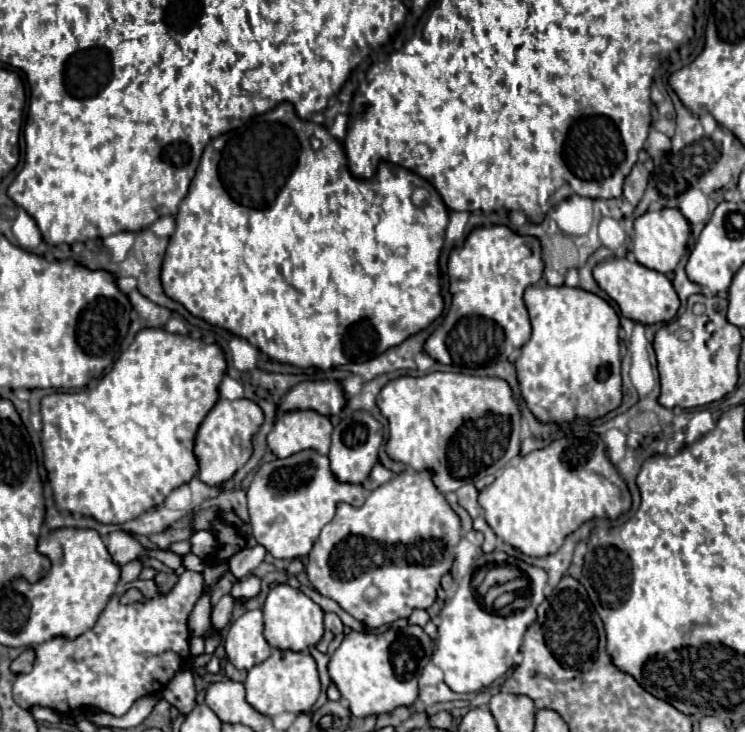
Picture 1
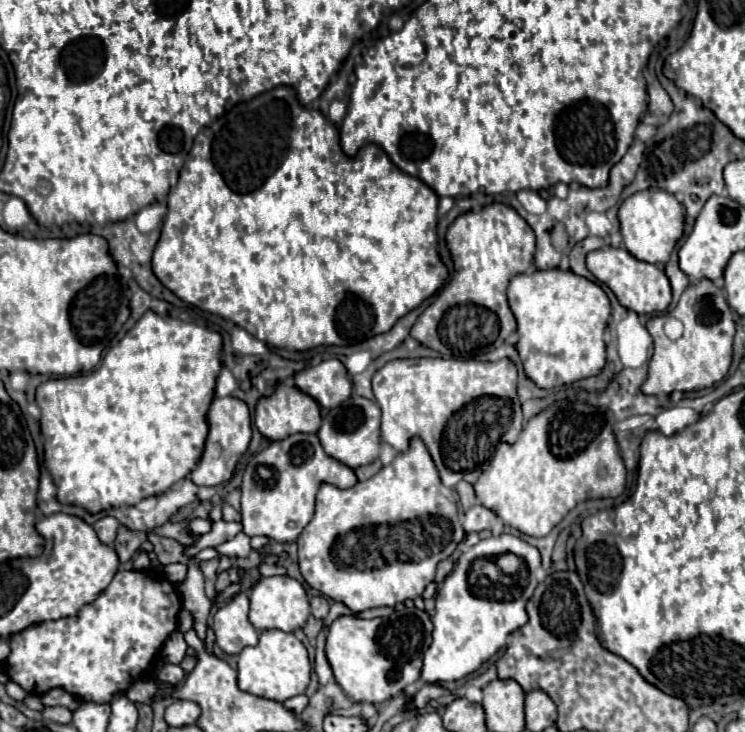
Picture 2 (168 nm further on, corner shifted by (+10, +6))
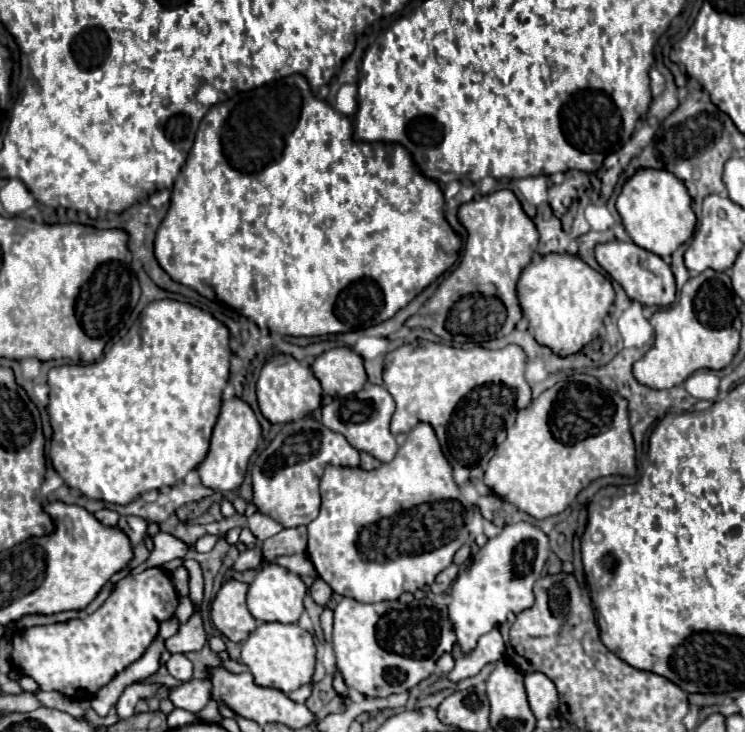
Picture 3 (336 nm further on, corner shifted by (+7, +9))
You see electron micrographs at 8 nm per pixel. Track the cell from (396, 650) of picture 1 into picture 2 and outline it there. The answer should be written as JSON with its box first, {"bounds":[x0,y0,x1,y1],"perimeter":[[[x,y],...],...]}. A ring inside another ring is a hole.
{"bounds":[326,607,432,703],"perimeter":[[[402,607],[390,617],[338,617],[326,637],[326,657],[336,683],[354,703],[382,703],[420,677],[422,655],[430,647],[432,621],[426,611]]]}

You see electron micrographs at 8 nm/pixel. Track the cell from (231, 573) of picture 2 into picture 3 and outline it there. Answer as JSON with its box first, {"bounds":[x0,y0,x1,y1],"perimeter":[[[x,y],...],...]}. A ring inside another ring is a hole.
{"bounds":[235,546,263,570],"perimeter":[[[255,546],[255,548],[247,548],[241,552],[239,560],[235,562],[235,570],[249,570],[249,568],[259,568],[263,562],[263,554],[261,554],[261,548]]]}

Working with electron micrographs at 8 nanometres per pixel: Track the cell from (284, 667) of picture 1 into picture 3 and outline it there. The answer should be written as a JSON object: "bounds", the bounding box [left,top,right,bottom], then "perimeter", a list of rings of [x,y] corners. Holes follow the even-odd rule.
{"bounds":[243,622,315,694],"perimeter":[[[263,622],[255,632],[243,642],[243,664],[249,666],[257,684],[267,688],[277,688],[285,694],[297,690],[311,682],[315,668],[315,642],[313,636],[297,624]]]}

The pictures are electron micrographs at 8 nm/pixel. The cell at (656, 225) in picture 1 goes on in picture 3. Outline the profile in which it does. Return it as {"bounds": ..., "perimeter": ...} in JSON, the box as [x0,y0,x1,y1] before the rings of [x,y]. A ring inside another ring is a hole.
{"bounds":[617,168,697,258],"perimeter":[[[639,168],[623,184],[621,194],[617,196],[617,212],[631,240],[661,258],[671,256],[683,242],[687,242],[697,222],[685,184],[673,172],[655,168]]]}

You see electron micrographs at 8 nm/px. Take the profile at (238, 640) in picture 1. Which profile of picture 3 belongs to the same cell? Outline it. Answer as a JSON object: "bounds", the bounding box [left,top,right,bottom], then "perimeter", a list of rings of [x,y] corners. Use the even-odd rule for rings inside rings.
{"bounds":[211,580,257,642],"perimeter":[[[227,580],[211,602],[211,620],[233,642],[245,642],[257,620],[245,606],[247,584],[239,580]]]}

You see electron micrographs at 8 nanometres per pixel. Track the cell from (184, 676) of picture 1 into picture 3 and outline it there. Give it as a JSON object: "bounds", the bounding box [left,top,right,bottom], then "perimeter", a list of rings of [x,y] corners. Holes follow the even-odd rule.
{"bounds":[167,654,193,682],"perimeter":[[[171,654],[171,658],[167,660],[167,670],[171,672],[171,676],[183,682],[193,676],[193,664],[185,654]]]}

